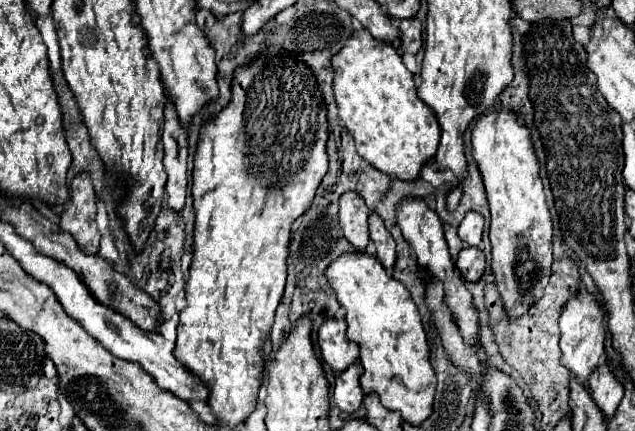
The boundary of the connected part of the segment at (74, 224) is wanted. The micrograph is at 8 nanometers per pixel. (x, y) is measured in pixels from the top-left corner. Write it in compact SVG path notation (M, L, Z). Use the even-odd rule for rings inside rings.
M83 171L71 181L71 205L61 215L61 227L75 237L85 253L95 255L99 251L101 233L95 223L95 189L91 173Z

